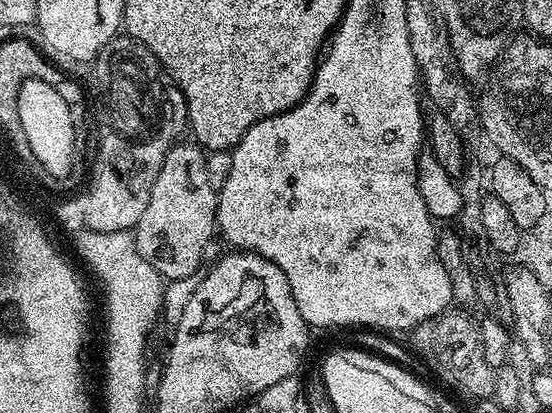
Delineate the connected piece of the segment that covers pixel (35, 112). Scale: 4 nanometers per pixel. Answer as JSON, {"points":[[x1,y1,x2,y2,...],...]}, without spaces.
{"points":[[26,80,20,86,18,95,20,123,24,126,25,137,32,154,36,156,48,175,55,178,66,176,76,168,74,162,74,147,76,137,72,135,72,114,68,114,68,102,60,98,57,87,48,82]]}

